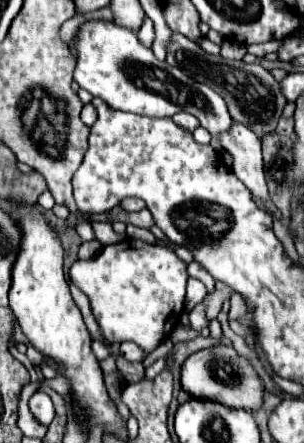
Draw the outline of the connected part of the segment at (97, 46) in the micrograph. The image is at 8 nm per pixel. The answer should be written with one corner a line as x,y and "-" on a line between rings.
84,22
78,34
78,64
80,66
74,70
74,80
78,86
88,90
92,96
102,98
108,102
108,106
150,118
168,118
176,112
194,114
200,120
200,126
212,134
212,146
220,150
218,136
228,132
232,126
232,118
222,96
182,74
182,70
170,66
168,62
160,62
150,48
140,44
132,30
112,22

